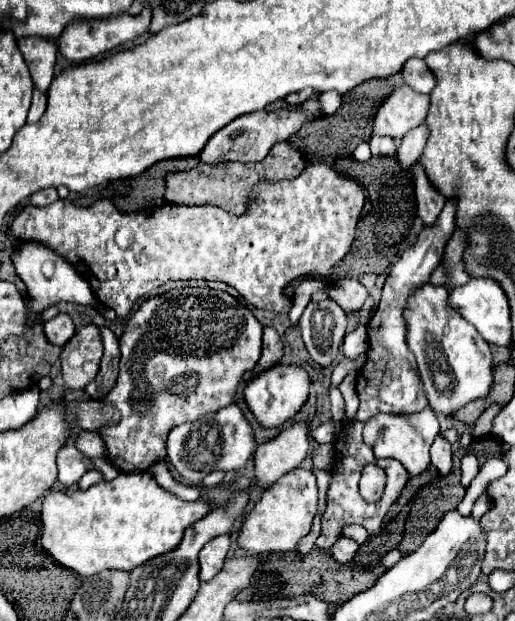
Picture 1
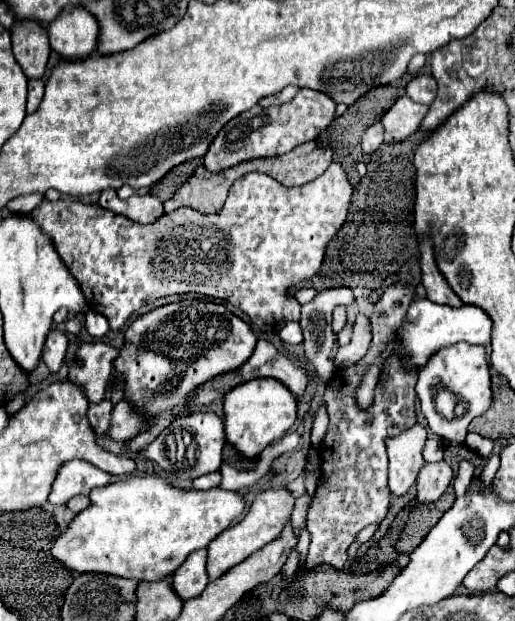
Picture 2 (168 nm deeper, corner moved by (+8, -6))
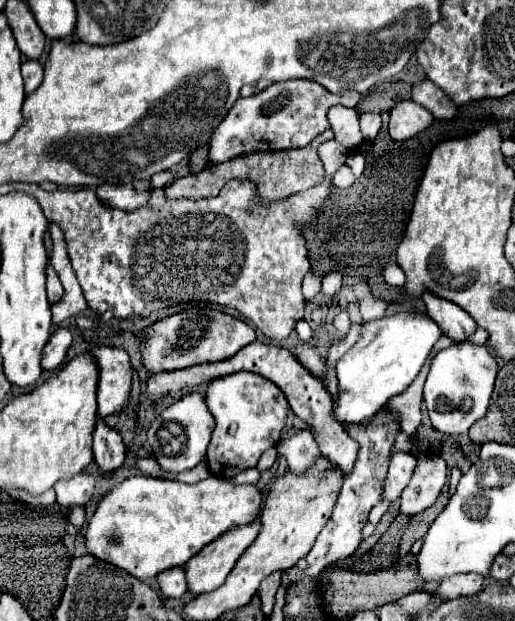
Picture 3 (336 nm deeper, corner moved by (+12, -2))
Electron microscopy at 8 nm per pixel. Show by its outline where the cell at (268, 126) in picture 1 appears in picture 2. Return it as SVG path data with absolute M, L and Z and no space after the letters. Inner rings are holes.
M300 88L292 100L280 106L268 106L268 108L254 106L252 110L246 110L244 114L232 118L232 122L228 122L224 130L220 130L220 134L214 138L212 146L208 148L208 154L204 156L204 166L210 172L220 172L244 160L286 154L296 146L318 138L332 124L334 110L336 102L332 98L320 94L318 90L308 90L308 88ZM258 116L264 118L264 124L260 128L254 128L254 118Z

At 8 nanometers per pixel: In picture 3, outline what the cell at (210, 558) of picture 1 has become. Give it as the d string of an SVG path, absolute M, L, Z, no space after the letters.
M174 566L172 570L164 570L156 578L158 578L162 594L168 598L182 598L188 592L184 566Z

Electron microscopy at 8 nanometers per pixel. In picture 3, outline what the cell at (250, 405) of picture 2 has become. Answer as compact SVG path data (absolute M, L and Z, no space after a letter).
M232 374L232 378L212 382L206 392L206 406L216 420L212 440L208 444L208 466L212 476L218 478L230 478L246 468L254 468L262 452L278 444L290 412L282 390L258 374Z

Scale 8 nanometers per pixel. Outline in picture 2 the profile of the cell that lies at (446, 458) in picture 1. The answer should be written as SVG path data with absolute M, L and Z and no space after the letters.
M436 462L436 464L426 464L416 480L416 502L420 504L430 504L436 502L444 490L448 488L452 480L452 468L446 462Z

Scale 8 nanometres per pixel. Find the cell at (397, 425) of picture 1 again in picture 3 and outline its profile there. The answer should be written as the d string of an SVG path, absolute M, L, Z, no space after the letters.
M394 452L384 484L384 498L386 500L398 500L402 490L408 486L412 478L412 470L416 466L416 456L410 452Z

